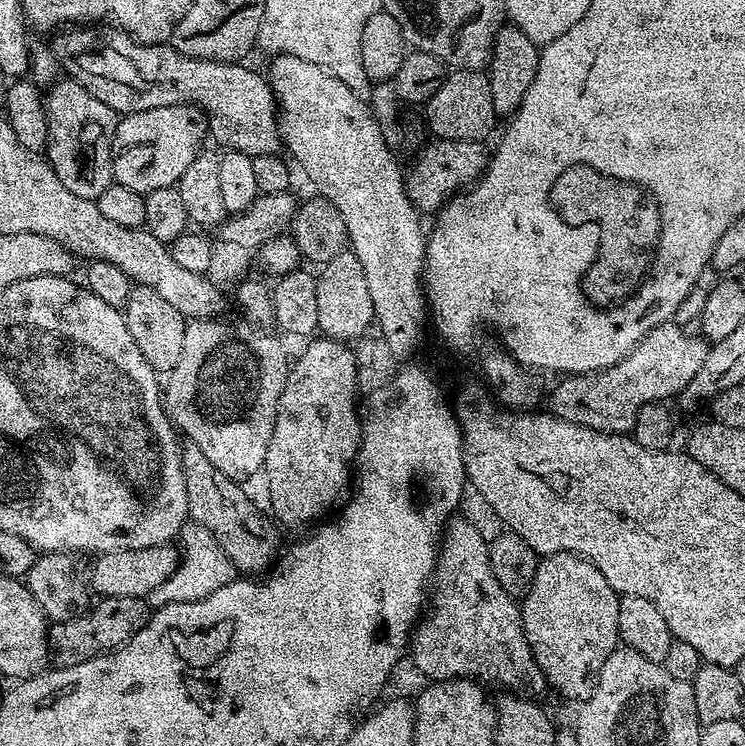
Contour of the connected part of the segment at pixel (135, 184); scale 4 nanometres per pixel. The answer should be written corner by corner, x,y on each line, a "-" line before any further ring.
181,102
121,115
112,143
112,179
142,193
179,185
186,166
202,151
204,136
206,140
205,113
191,104

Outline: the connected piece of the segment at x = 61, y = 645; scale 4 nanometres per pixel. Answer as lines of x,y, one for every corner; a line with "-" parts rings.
105,596
97,599
79,616
55,621
49,627
48,654
51,663
57,668
82,666
82,662
90,662
114,648
121,648
127,640
134,638
134,634
138,634
138,630
142,630
142,626
146,626
149,615
148,602
144,598

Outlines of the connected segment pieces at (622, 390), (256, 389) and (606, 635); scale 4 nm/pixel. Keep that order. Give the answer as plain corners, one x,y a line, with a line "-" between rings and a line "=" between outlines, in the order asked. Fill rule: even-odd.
676,322
659,324
614,366
561,379
564,381
552,392
552,415
575,424
591,422
590,427
599,432
631,433
632,419
638,409
647,404
671,401
671,396
672,399
679,397
694,374
702,370
709,345
696,336
687,336
=
224,318
191,321
184,335
182,354
170,370
172,377
168,384
166,380
167,415
222,474
244,482
247,476
255,472
257,475
266,462
266,450
270,446
270,434
274,430
274,418
289,367
290,356
288,360
283,346
270,333
252,324
227,324
=
556,552
553,556
543,557
539,561
536,573
527,591
522,596
520,617
524,623
524,633
536,664
545,681
552,684
568,700
583,702
596,689
596,679
600,677
602,666
606,658
621,643
618,630
618,602
620,596
602,578
602,570
594,566
589,560
583,560
572,552

